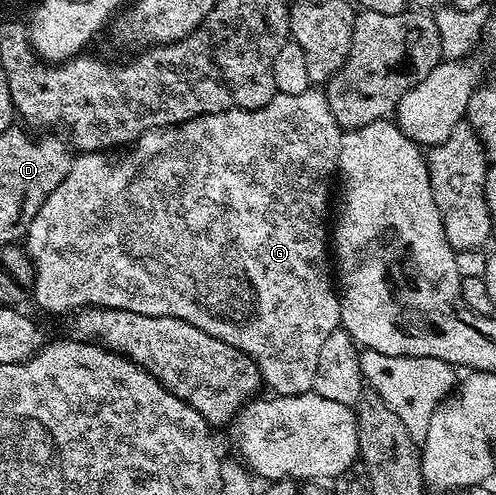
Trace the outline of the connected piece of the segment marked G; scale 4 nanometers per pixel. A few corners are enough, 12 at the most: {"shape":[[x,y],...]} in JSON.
{"shape":[[276,93],[80,153],[33,302],[173,316],[308,393],[344,131]]}

